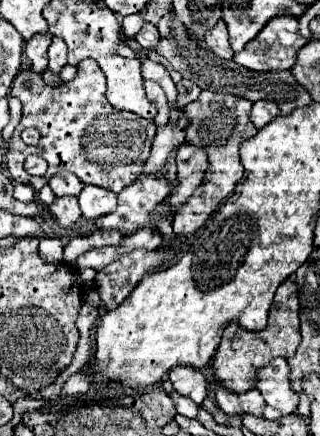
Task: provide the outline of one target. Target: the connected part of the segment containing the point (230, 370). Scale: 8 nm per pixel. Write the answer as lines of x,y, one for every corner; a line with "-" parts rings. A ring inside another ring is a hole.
292,280
282,282
276,290
272,304
292,304
292,308
272,306
270,316
268,316
268,326
262,332
248,332
240,328
238,324
230,324
222,334
220,348
214,356
214,376
224,388
228,388
234,394
242,394
242,392
248,392
250,388
256,388
258,384
256,372
268,366
276,356
292,358
296,354
296,348
300,344
300,318
298,318
300,304
298,304
296,284

